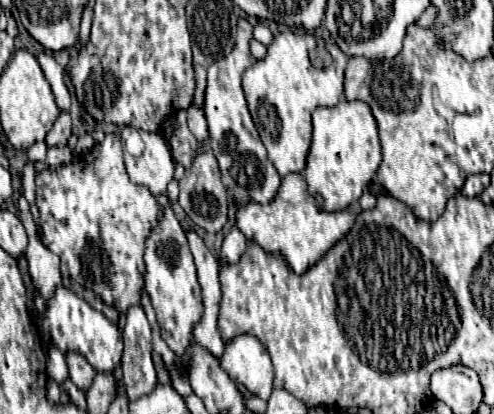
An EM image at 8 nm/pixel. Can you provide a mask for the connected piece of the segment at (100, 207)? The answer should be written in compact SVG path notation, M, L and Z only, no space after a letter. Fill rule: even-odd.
M107 134L105 136L105 140L103 140L103 144L99 144L99 146L95 146L87 156L79 156L79 158L75 158L71 164L67 164L67 166L63 166L61 170L57 170L57 172L49 172L49 170L43 170L41 174L37 174L37 178L35 178L35 184L37 184L37 206L39 206L39 212L41 212L41 220L43 220L43 228L41 228L41 232L43 232L43 238L41 238L41 242L51 250L51 234L79 234L81 238L79 238L79 244L77 244L77 238L73 240L59 240L59 256L61 256L61 274L63 276L71 276L77 284L81 284L81 286L87 286L87 288L91 288L97 296L101 296L103 298L103 302L105 304L111 304L111 306L115 306L121 314L125 314L127 312L127 308L129 306L133 306L133 304L139 304L139 290L143 288L143 280L141 280L141 276L143 276L143 272L145 272L145 268L143 268L143 256L141 256L141 252L143 252L143 248L145 248L145 236L149 236L149 228L153 226L153 224L157 224L157 220L159 220L159 204L157 204L157 198L147 190L147 188L141 188L141 186L137 186L137 184L133 184L131 180L129 180L129 176L127 176L127 172L125 172L125 164L123 164L123 148L121 148L121 142L119 142L119 138L117 136L113 136L113 134Z

